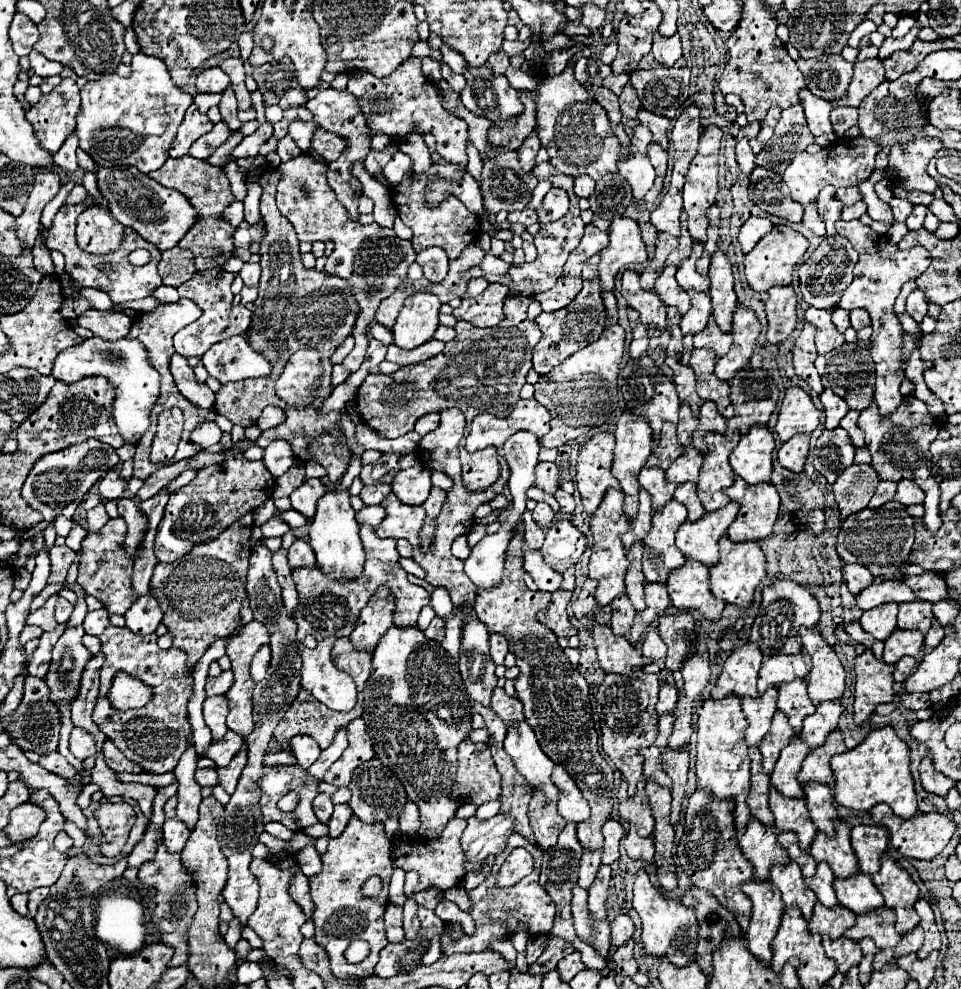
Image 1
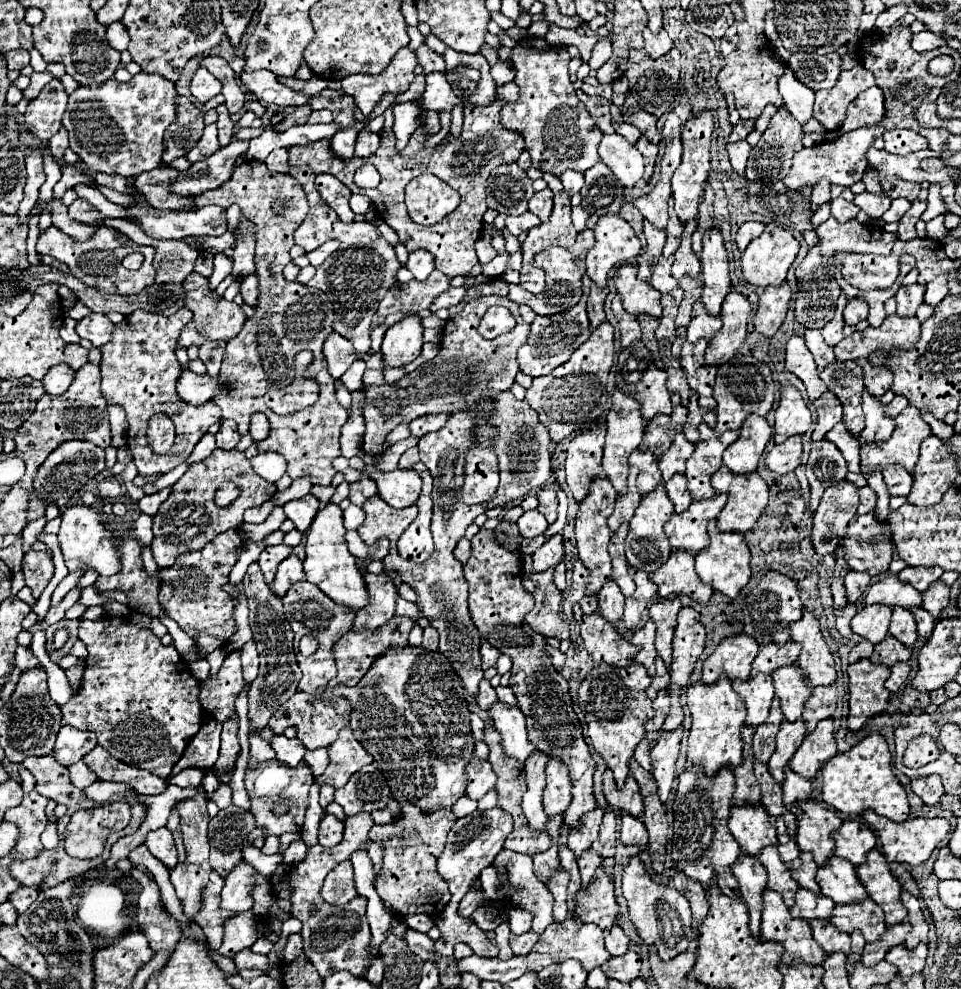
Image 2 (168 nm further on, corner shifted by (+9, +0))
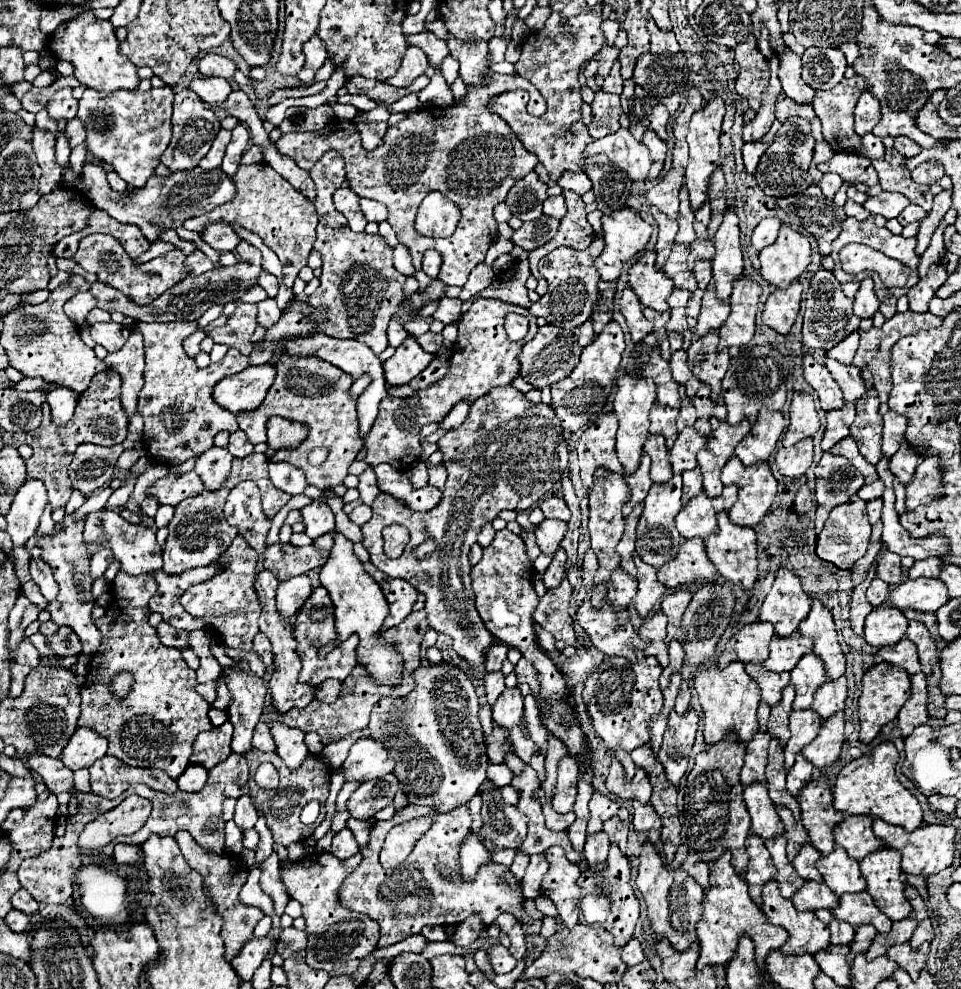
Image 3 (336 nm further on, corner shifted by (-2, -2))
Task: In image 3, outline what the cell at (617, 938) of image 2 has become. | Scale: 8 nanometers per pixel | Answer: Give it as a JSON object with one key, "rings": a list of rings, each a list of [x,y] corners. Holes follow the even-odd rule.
{"rings":[[[631,939],[625,945],[625,949],[621,949],[621,957],[627,963],[627,967],[633,967],[633,965],[639,965],[641,961],[645,961],[645,955],[641,951],[641,943],[637,939]]]}

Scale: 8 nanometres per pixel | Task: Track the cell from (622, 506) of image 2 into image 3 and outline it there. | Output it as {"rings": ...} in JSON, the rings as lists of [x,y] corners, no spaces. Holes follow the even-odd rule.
{"rings":[[[647,453],[641,455],[641,463],[639,463],[637,471],[631,473],[631,475],[627,475],[625,479],[627,479],[629,487],[631,487],[631,499],[629,499],[629,503],[623,507],[623,513],[627,515],[629,511],[633,511],[633,505],[639,505],[639,503],[645,499],[649,487],[653,485],[653,481],[649,479],[649,455],[647,455]]]}

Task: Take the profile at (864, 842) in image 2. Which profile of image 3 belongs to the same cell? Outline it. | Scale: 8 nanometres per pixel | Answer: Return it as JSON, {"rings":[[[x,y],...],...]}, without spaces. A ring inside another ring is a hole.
{"rings":[[[847,815],[839,825],[833,827],[835,843],[845,847],[849,857],[861,861],[869,853],[885,847],[871,829],[873,819],[869,815]]]}

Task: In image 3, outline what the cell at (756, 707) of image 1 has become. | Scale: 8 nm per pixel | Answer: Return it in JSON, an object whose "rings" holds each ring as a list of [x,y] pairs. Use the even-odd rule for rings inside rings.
{"rings":[[[745,665],[745,671],[759,683],[761,689],[761,699],[767,701],[771,707],[781,701],[781,691],[789,685],[791,675],[789,673],[773,673],[767,671],[763,665]]]}

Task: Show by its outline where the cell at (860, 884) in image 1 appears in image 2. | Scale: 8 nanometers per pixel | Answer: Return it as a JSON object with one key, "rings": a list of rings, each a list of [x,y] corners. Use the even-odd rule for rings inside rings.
{"rings":[[[832,857],[826,867],[818,869],[816,879],[822,889],[822,895],[830,897],[838,905],[858,903],[868,897],[864,885],[856,875],[856,867],[850,861]]]}

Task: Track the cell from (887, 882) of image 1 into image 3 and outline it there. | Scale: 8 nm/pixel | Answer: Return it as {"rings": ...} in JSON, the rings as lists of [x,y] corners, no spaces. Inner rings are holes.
{"rings":[[[879,849],[859,861],[861,873],[867,879],[867,891],[875,899],[875,905],[891,919],[899,921],[911,915],[911,905],[903,895],[901,881],[901,853],[897,849]]]}

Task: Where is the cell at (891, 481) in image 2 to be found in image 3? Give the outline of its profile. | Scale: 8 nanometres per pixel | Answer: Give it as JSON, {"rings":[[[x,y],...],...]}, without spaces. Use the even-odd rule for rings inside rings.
{"rings":[[[901,441],[899,445],[899,451],[891,457],[891,473],[901,481],[901,483],[909,483],[913,479],[913,473],[915,473],[915,467],[921,463],[921,457],[909,449],[909,445],[905,441]]]}

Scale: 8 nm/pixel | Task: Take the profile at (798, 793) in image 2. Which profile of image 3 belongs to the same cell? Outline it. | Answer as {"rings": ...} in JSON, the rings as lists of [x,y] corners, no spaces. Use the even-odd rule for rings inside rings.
{"rings":[[[799,753],[797,759],[795,759],[795,765],[787,773],[787,789],[789,789],[789,793],[797,795],[801,791],[801,787],[807,781],[811,781],[811,773],[813,773],[813,765]]]}

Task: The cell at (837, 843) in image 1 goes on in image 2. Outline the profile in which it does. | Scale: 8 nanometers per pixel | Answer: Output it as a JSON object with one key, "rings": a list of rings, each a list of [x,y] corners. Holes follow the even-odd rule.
{"rings":[[[812,799],[800,801],[798,807],[804,811],[804,815],[798,819],[796,843],[800,851],[810,851],[814,855],[818,867],[824,867],[834,855],[832,835],[840,829],[842,819],[832,809]]]}

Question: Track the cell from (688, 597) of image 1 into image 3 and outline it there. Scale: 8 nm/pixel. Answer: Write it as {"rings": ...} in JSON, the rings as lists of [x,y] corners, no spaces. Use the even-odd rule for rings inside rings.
{"rings":[[[701,537],[683,541],[677,551],[677,557],[667,561],[667,565],[663,565],[657,571],[659,581],[669,589],[689,585],[697,579],[713,581],[715,575],[717,575],[717,569],[711,565]]]}

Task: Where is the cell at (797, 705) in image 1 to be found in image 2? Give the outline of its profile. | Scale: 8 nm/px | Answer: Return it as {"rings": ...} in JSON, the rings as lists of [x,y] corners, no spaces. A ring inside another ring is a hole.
{"rings":[[[796,665],[782,667],[782,669],[774,671],[772,679],[774,679],[774,687],[776,687],[776,697],[782,703],[784,717],[788,721],[800,719],[804,703],[808,701],[808,697],[812,693],[806,687],[806,683],[802,681],[802,669]]]}

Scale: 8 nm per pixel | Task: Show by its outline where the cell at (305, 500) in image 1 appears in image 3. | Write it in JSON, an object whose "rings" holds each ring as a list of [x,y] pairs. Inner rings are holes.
{"rings":[[[313,501],[311,505],[303,507],[301,513],[303,513],[303,523],[307,527],[305,533],[311,539],[317,539],[335,529],[335,515],[323,501]]]}

